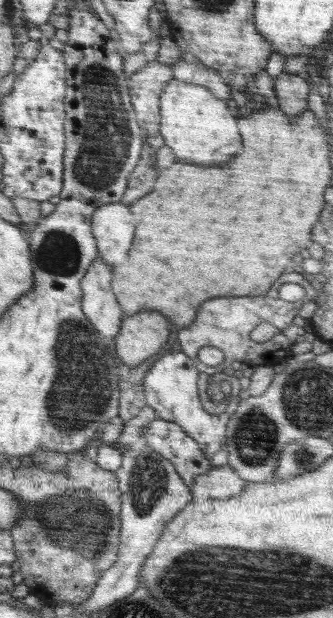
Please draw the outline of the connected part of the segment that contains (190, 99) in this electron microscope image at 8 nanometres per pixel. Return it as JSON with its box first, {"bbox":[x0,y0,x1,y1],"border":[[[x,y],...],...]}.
{"bbox":[158,81,243,167],"border":[[[179,81],[167,82],[158,102],[160,109],[160,134],[171,151],[195,165],[211,167],[211,163],[225,163],[243,151],[237,119],[229,111],[227,103],[217,99],[207,86]]]}

